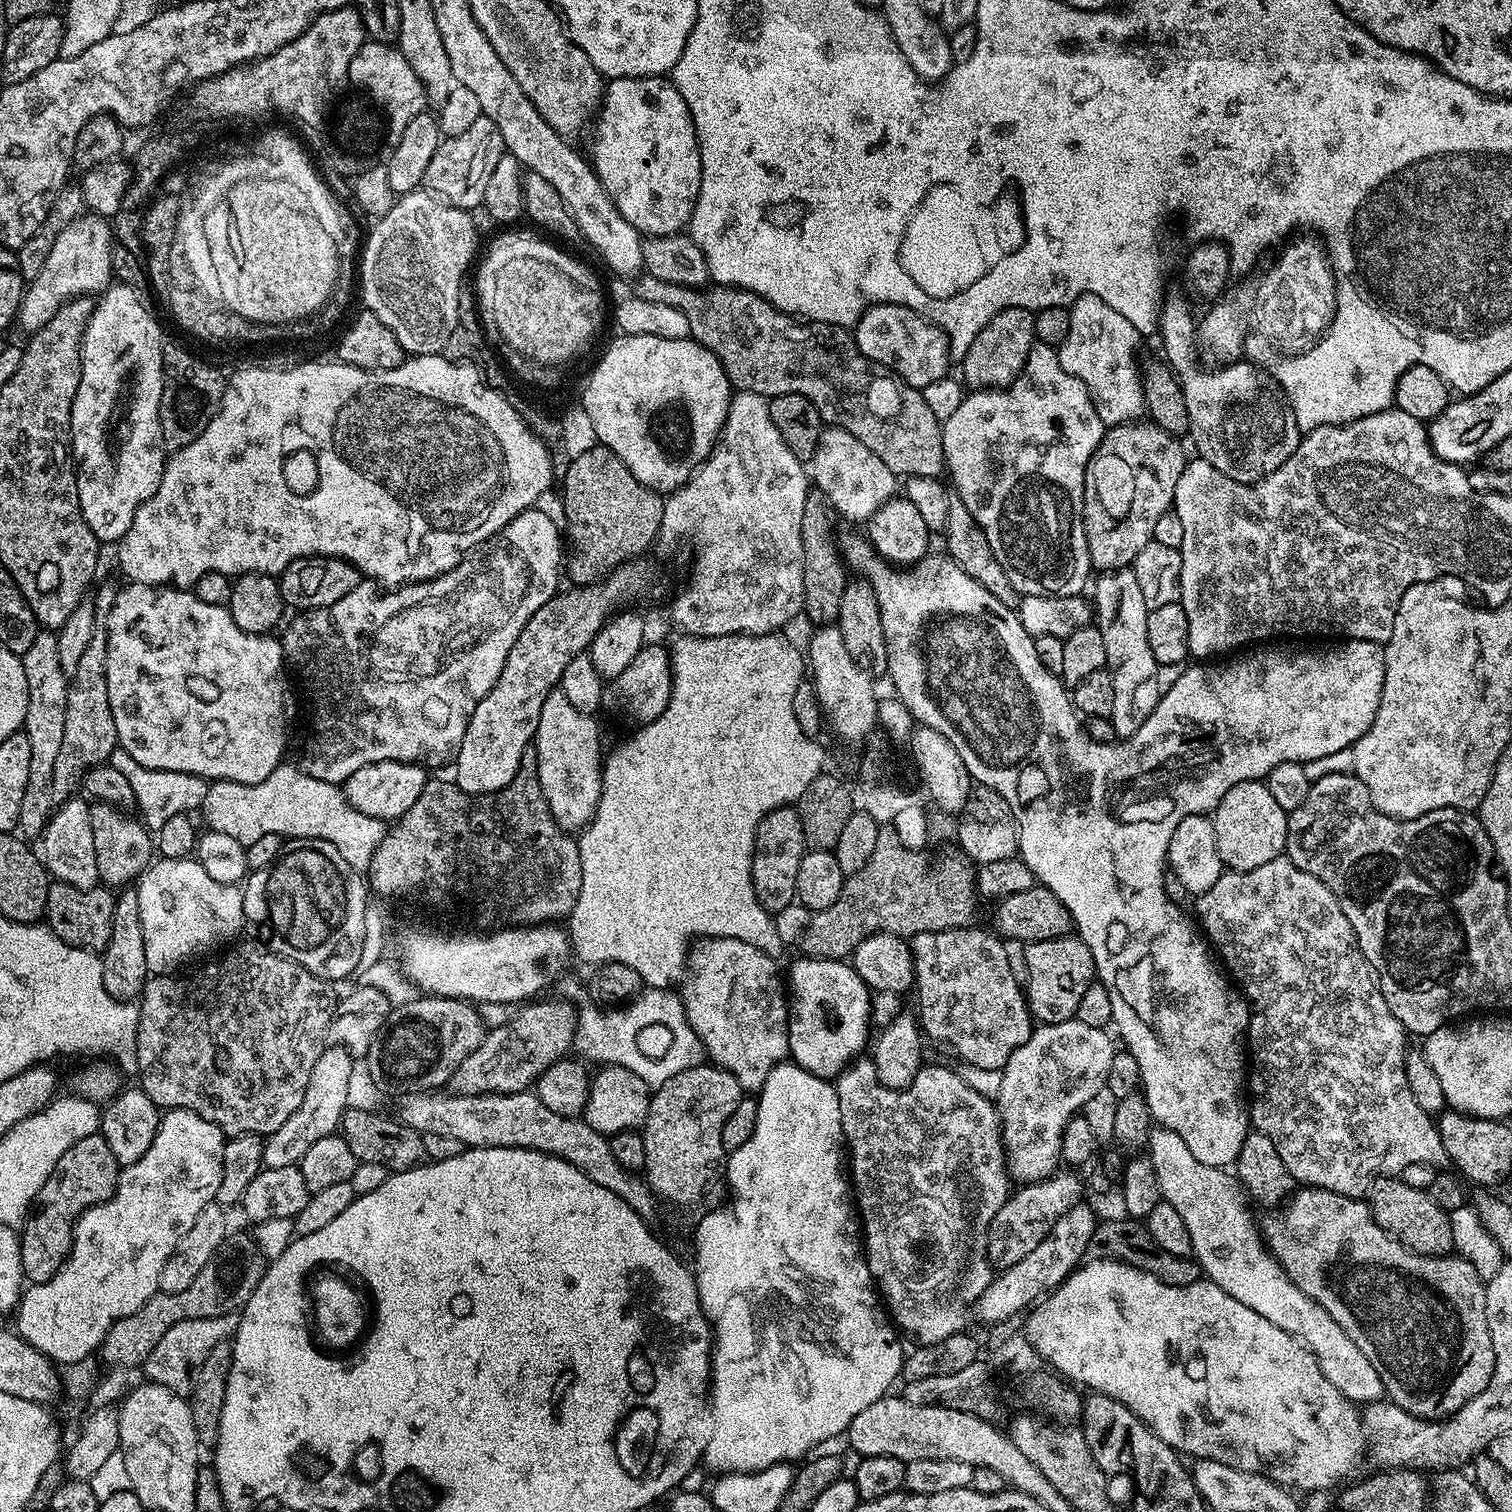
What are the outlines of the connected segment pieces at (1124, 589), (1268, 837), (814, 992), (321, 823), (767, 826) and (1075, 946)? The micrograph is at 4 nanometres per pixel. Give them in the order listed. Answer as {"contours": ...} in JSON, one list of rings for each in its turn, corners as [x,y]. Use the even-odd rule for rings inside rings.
{"contours":[[[[1131,567],[1108,570],[1097,576],[1100,577],[1097,580],[1095,577],[1091,589],[1094,624],[1102,634],[1102,642],[1106,646],[1106,667],[1114,682],[1114,710],[1110,719],[1117,737],[1123,738],[1132,736],[1134,730],[1138,730],[1138,726],[1150,718],[1162,695],[1156,681],[1158,665],[1150,644],[1146,642],[1146,618],[1150,610],[1146,606],[1146,598],[1142,598],[1142,589]]],[[[1247,780],[1238,782],[1238,786],[1230,786],[1230,790],[1226,790],[1226,794],[1218,802],[1211,822],[1214,826],[1214,838],[1220,862],[1225,869],[1234,872],[1254,870],[1258,866],[1266,866],[1266,862],[1274,862],[1278,857],[1285,855],[1288,813],[1282,810],[1282,806],[1278,806],[1264,780]]],[[[798,958],[786,976],[790,993],[788,1006],[788,1056],[807,1072],[831,1081],[844,1071],[853,1058],[859,1057],[868,1040],[868,995],[870,989],[863,978],[844,960]]],[[[296,766],[278,767],[270,778],[257,784],[229,780],[209,783],[203,812],[211,831],[228,834],[245,846],[266,834],[278,834],[281,838],[296,836],[297,841],[325,840],[338,846],[338,854],[342,854],[352,869],[361,874],[371,869],[372,859],[376,857],[386,831],[385,821],[362,814],[362,810],[355,808],[337,785],[310,778],[310,774]]],[[[785,806],[770,810],[758,822],[756,857],[752,859],[752,881],[758,902],[769,914],[780,912],[796,900],[798,866],[806,851],[802,818],[795,807]]],[[[1075,935],[1055,936],[1053,940],[1033,940],[1027,945],[1028,948],[1024,952],[1024,972],[1028,975],[1028,984],[1026,980],[1026,999],[1028,1001],[1028,1010],[1040,1024],[1057,1024],[1063,1020],[1073,1019],[1078,1010],[1078,1002],[1082,1002],[1082,994],[1086,994],[1086,990],[1094,983],[1094,969],[1092,966],[1092,955],[1090,950]]]]}

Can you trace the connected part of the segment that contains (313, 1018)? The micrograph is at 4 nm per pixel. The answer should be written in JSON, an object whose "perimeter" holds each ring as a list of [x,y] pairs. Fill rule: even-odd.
{"perimeter":[[[244,944],[241,948],[231,948],[223,953],[225,956],[221,960],[198,969],[193,976],[184,976],[185,974],[152,976],[144,985],[142,999],[138,1004],[140,1009],[140,1021],[137,1024],[137,1062],[140,1068],[138,1087],[148,1095],[150,1102],[154,1102],[157,1108],[190,1110],[206,1118],[206,1122],[217,1124],[229,1137],[254,1135],[267,1138],[280,1129],[282,1122],[286,1122],[286,1118],[290,1118],[294,1110],[298,1110],[302,1102],[302,1094],[306,1094],[306,1082],[310,1082],[310,1070],[314,1070],[314,1062],[318,1062],[318,1058],[326,1049],[328,1027],[332,1025],[332,1016],[336,1012],[338,993],[336,994],[331,988],[333,985],[329,981],[310,974],[310,970],[306,970],[301,964],[295,964],[267,947],[264,949],[256,944]]]}

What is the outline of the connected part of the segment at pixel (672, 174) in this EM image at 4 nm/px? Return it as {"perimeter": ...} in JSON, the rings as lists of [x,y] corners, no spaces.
{"perimeter":[[[664,78],[611,81],[599,105],[598,116],[599,112],[600,121],[592,136],[590,164],[622,218],[648,238],[675,236],[687,229],[700,193],[701,158],[692,115],[675,86]]]}

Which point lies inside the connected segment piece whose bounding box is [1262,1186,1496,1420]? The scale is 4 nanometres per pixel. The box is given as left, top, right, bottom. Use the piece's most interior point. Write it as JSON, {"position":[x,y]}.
{"position":[1421,1320]}

